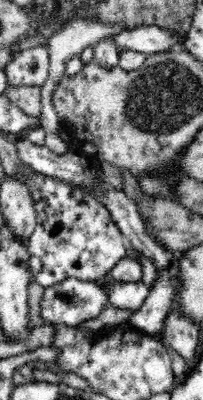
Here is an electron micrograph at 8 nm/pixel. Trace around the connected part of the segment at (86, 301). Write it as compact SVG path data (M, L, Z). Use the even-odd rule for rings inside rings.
M67 278L45 288L39 302L39 317L51 324L78 325L105 309L108 295L98 281Z

